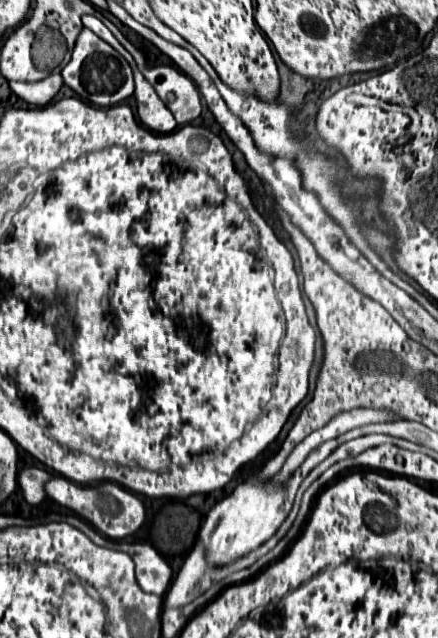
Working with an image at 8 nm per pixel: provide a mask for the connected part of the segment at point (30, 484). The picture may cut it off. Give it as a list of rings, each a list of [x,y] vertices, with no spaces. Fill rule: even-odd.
[[[25,468],[19,474],[19,488],[29,504],[41,504],[47,498],[45,482],[49,482],[49,478],[53,478],[53,474],[39,468]]]

